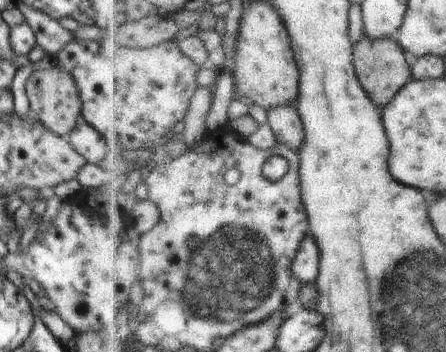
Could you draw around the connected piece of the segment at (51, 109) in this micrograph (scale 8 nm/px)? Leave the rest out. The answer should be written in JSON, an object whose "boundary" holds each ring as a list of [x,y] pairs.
{"boundary":[[[56,66],[35,70],[27,79],[25,90],[30,103],[30,109],[38,114],[37,120],[48,130],[54,132],[54,134],[68,137],[68,134],[76,128],[82,110],[80,92],[78,92],[78,86],[76,86],[72,74]]]}

